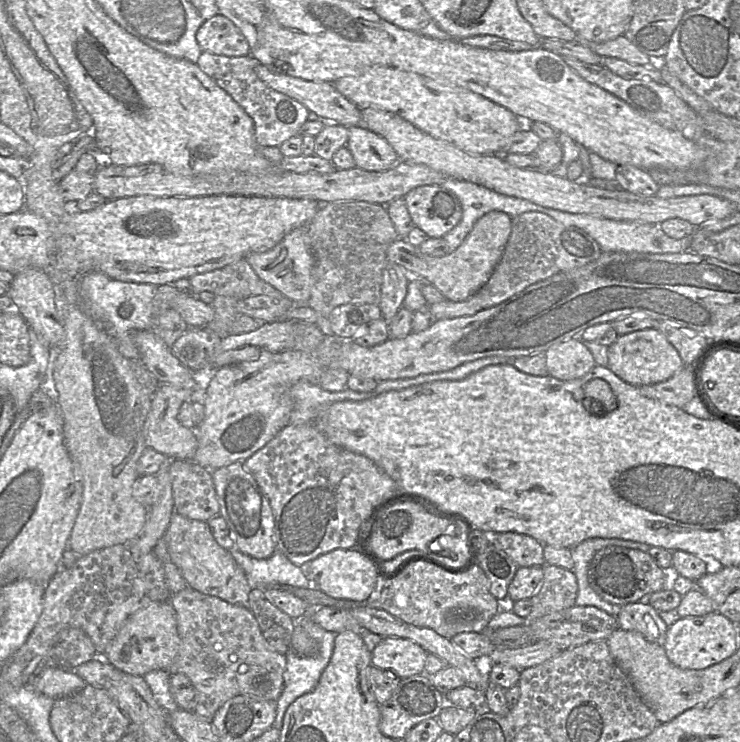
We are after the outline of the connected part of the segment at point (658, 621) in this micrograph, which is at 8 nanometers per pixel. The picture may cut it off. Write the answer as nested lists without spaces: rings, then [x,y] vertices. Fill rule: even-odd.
[[[641,602],[626,604],[616,617],[620,629],[639,632],[648,641],[664,645],[668,626],[651,605]]]

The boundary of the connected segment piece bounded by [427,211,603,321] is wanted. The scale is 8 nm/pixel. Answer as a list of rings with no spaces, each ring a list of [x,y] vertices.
[[[529,211],[512,218],[512,229],[503,255],[484,286],[464,301],[446,299],[429,304],[427,308],[435,321],[474,315],[499,305],[528,286],[556,273],[582,267],[598,259],[602,253],[599,244],[586,231],[566,226],[543,212]]]

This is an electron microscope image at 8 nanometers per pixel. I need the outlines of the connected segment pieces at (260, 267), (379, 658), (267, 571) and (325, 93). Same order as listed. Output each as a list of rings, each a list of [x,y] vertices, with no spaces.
[[[308,224],[289,232],[275,247],[246,256],[255,273],[284,296],[298,304],[308,304],[312,287],[314,258],[308,244]]]
[[[383,637],[371,651],[371,664],[382,670],[393,672],[398,678],[407,678],[424,673],[428,652],[415,642],[400,637]]]
[[[236,548],[231,549],[230,553],[252,587],[267,588],[273,584],[299,588],[311,586],[305,569],[293,564],[277,550],[267,559],[252,558]]]
[[[261,64],[257,65],[256,73],[260,80],[268,87],[297,100],[310,112],[327,120],[328,123],[335,123],[346,127],[365,127],[362,122],[361,110],[338,92],[332,83],[316,82],[289,75],[274,74]]]

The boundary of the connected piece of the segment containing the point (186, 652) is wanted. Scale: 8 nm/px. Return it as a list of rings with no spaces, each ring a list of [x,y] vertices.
[[[189,586],[173,594],[169,602],[176,612],[180,647],[167,671],[170,675],[183,673],[191,680],[195,689],[194,707],[188,712],[211,720],[226,701],[237,695],[246,695],[258,700],[278,700],[283,691],[286,655],[268,646],[250,609],[201,593]]]

